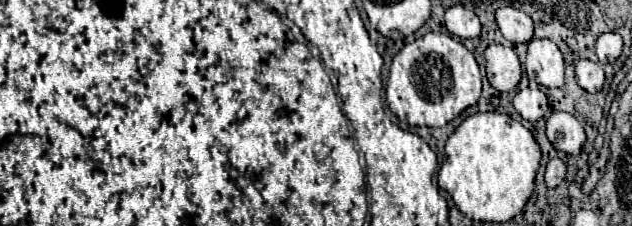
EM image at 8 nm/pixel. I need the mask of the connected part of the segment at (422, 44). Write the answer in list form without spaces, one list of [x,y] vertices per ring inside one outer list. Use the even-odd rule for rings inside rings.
[[[427,32],[393,58],[385,90],[389,110],[409,126],[441,128],[457,118],[465,108],[477,104],[481,96],[481,72],[475,56],[455,38],[439,32]]]

